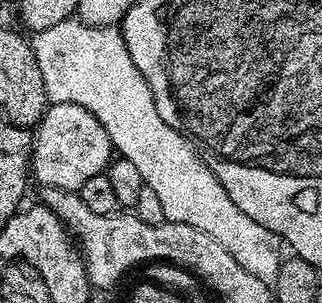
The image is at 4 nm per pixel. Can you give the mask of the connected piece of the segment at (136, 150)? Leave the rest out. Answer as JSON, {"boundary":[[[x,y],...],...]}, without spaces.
{"boundary":[[[74,17],[67,18],[61,24],[53,24],[53,28],[34,31],[30,39],[33,56],[37,60],[37,68],[41,68],[41,80],[45,80],[45,92],[48,103],[81,104],[109,132],[114,153],[118,157],[130,160],[141,172],[143,184],[153,188],[161,199],[161,208],[165,208],[168,222],[189,224],[193,228],[201,228],[201,232],[209,232],[217,244],[225,244],[231,250],[233,260],[245,268],[245,272],[253,272],[253,276],[261,278],[266,286],[274,287],[277,272],[285,257],[285,243],[265,224],[257,224],[257,220],[249,220],[233,200],[229,200],[229,192],[213,176],[213,172],[203,162],[198,150],[181,132],[177,132],[165,120],[161,120],[161,112],[157,112],[157,104],[153,100],[151,85],[133,64],[133,56],[129,56],[129,48],[125,44],[122,33],[114,26],[87,26]]]}

